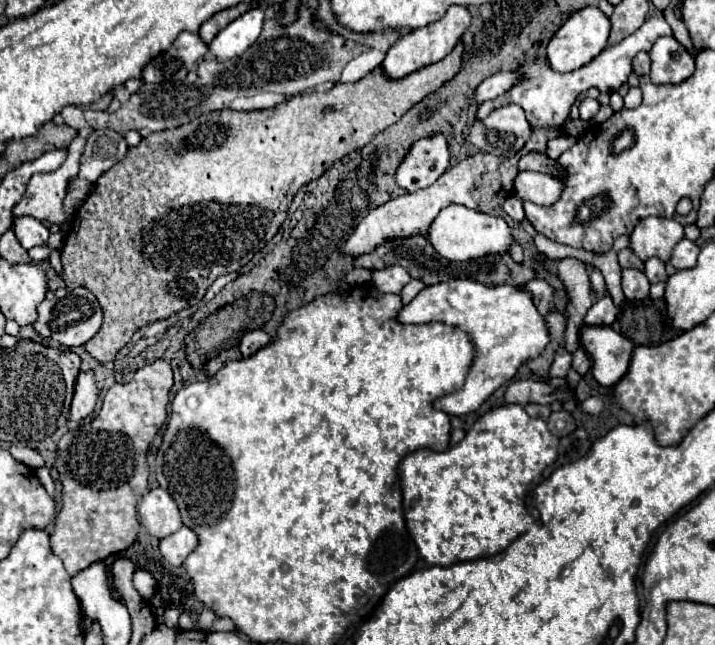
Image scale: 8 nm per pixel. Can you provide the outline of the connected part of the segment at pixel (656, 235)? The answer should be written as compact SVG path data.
M644 217L630 235L630 249L642 259L670 259L674 245L684 239L684 227L666 217Z

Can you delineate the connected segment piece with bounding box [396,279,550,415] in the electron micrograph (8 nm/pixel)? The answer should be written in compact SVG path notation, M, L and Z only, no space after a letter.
M454 279L424 287L408 305L404 305L396 321L400 323L446 323L460 327L474 343L474 361L462 389L438 397L432 405L448 415L466 415L476 411L498 387L508 383L522 361L538 357L548 345L548 329L544 317L536 311L532 295L512 285L486 287L472 279Z

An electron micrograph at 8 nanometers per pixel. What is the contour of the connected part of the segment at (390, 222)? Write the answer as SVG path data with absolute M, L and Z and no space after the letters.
M476 153L448 169L440 179L426 189L404 193L396 199L390 199L388 203L372 209L356 227L356 231L348 237L348 243L344 243L344 255L356 257L364 255L368 251L374 251L380 243L388 239L404 239L404 237L416 237L416 235L428 235L428 227L436 219L436 215L448 207L448 205L464 205L470 209L478 209L482 213L492 213L496 205L500 205L506 195L512 193L512 179L518 173L516 169L518 157L494 157L490 153Z

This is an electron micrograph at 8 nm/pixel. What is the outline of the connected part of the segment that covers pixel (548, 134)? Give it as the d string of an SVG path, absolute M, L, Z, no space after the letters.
M534 129L532 139L522 149L522 153L528 153L528 151L542 151L542 153L546 153L546 141L554 139L558 135L562 135L560 129Z

